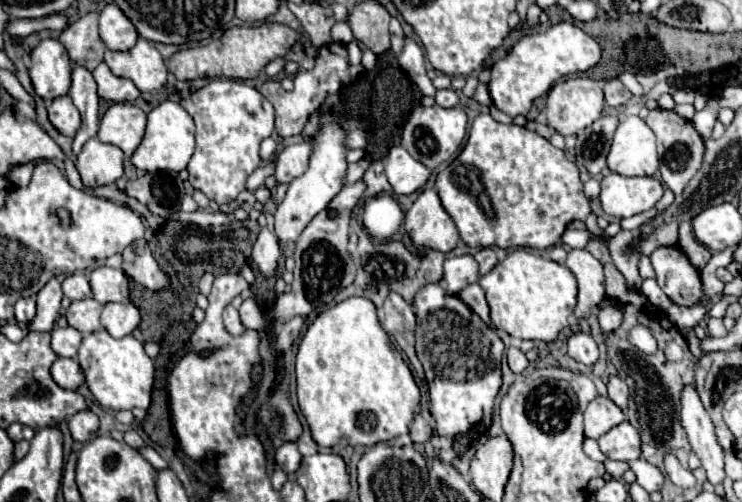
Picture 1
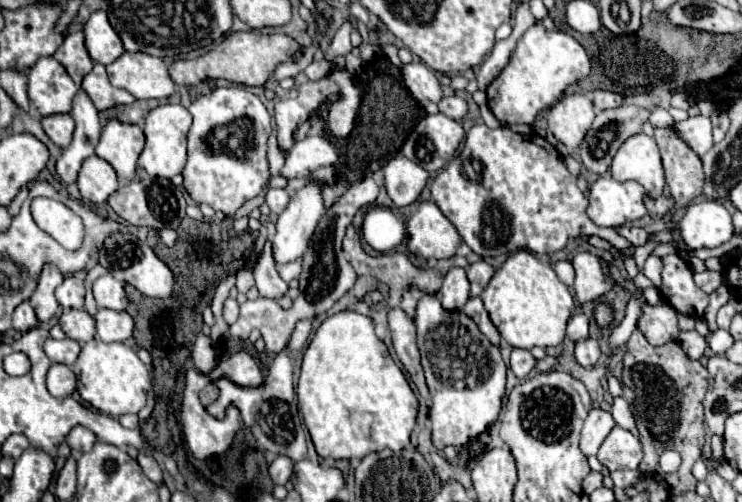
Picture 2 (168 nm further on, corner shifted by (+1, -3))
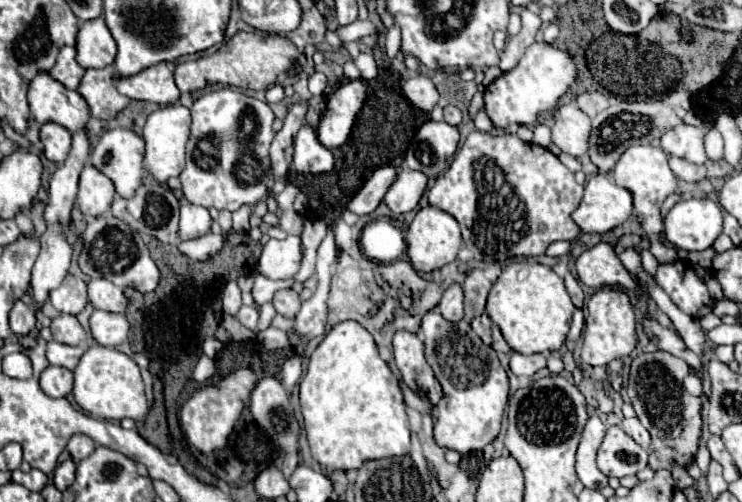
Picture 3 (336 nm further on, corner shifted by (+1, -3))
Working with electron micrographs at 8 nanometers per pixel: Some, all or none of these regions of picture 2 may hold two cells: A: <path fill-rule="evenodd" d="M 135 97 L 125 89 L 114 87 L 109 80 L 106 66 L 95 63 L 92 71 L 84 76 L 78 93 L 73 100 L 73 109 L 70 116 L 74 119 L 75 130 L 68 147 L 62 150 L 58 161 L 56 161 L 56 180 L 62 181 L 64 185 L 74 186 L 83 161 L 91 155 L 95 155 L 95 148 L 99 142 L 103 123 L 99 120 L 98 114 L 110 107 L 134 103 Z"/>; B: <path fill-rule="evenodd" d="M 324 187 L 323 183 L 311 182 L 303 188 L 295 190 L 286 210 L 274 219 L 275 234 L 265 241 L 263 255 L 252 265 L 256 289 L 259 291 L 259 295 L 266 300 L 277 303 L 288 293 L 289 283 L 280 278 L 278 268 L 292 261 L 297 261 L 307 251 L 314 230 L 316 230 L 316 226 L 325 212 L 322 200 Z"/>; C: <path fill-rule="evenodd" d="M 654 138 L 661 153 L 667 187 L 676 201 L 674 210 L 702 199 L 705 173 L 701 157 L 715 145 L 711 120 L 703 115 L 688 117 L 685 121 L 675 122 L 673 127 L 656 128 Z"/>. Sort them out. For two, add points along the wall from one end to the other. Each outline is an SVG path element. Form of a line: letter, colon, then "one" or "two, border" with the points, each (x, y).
A: two, border (80, 86), (90, 99), (99, 111)
B: two, border (270, 239), (273, 260), (278, 266)
C: two, border (673, 127), (675, 133), (700, 158)

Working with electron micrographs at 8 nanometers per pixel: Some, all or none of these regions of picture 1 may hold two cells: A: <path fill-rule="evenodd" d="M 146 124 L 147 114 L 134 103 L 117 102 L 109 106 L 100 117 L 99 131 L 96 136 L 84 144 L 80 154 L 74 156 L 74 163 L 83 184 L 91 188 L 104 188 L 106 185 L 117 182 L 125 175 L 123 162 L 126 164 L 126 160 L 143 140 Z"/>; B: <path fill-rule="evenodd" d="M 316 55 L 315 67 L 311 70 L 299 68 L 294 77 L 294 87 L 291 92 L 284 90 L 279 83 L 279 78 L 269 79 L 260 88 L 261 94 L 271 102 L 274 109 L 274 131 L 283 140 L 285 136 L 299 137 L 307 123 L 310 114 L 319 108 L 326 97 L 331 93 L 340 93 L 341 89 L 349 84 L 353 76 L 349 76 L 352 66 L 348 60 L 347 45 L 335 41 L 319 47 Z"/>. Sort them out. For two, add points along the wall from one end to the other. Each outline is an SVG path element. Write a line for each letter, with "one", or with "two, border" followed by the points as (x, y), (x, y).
A: two, border (96, 136), (106, 143), (112, 143), (117, 146), (126, 159)
B: one

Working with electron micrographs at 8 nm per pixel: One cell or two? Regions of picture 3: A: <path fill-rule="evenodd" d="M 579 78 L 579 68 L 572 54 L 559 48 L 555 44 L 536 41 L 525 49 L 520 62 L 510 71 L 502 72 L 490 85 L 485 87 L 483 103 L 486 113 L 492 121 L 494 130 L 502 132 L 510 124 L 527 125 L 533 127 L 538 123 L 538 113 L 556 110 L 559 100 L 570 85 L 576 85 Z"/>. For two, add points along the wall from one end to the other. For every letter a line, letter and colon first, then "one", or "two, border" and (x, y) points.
A: one

